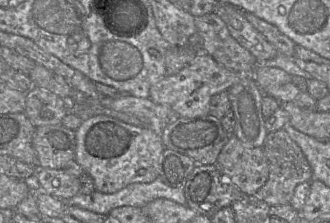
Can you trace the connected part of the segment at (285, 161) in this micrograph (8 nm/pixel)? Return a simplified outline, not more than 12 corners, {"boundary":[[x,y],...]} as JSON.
{"boundary":[[284,128],[268,132],[268,179],[255,195],[290,204],[313,179],[301,148]]}

